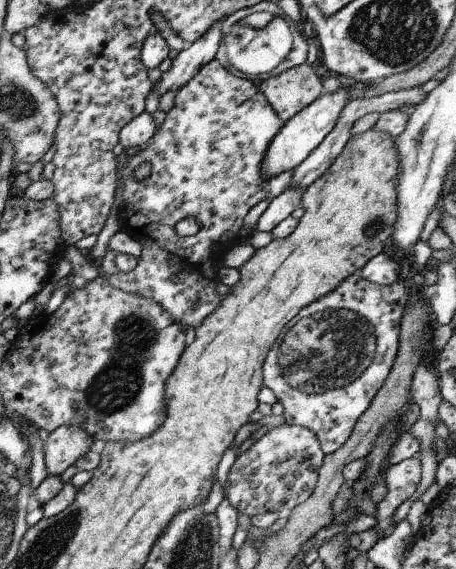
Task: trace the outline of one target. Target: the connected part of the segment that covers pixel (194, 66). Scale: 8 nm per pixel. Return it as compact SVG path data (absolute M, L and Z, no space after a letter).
M223 17L209 27L209 31L205 31L205 35L201 39L194 41L189 49L184 49L172 59L170 68L161 73L161 79L152 85L152 90L163 97L167 91L179 91L181 87L185 87L207 63L216 57L223 39L221 33L221 25L223 25Z

